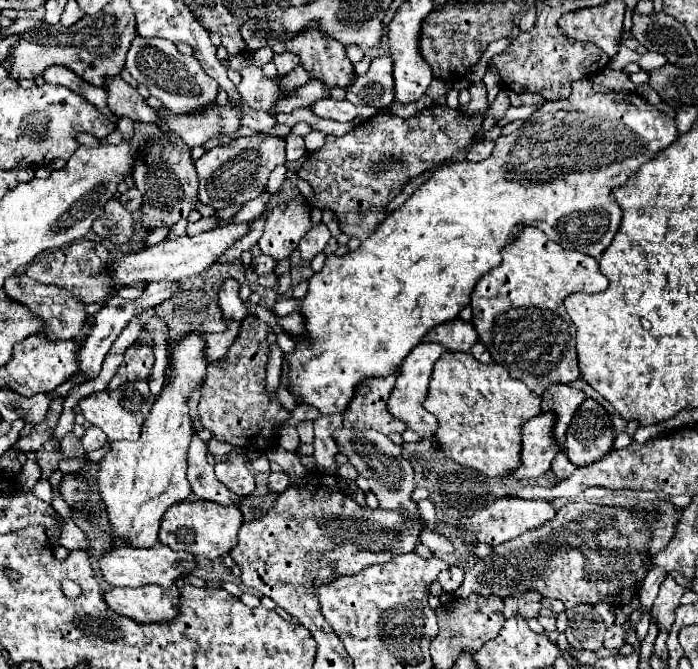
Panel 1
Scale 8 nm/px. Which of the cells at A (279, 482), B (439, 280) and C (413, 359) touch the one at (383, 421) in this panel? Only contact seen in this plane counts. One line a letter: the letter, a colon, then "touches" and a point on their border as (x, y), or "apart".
A: apart
B: touches (360, 384)
C: touches (387, 401)

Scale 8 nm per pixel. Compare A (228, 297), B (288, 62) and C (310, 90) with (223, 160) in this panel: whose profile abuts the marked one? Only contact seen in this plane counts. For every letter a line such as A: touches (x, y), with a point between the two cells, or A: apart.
A: apart
B: apart
C: apart

